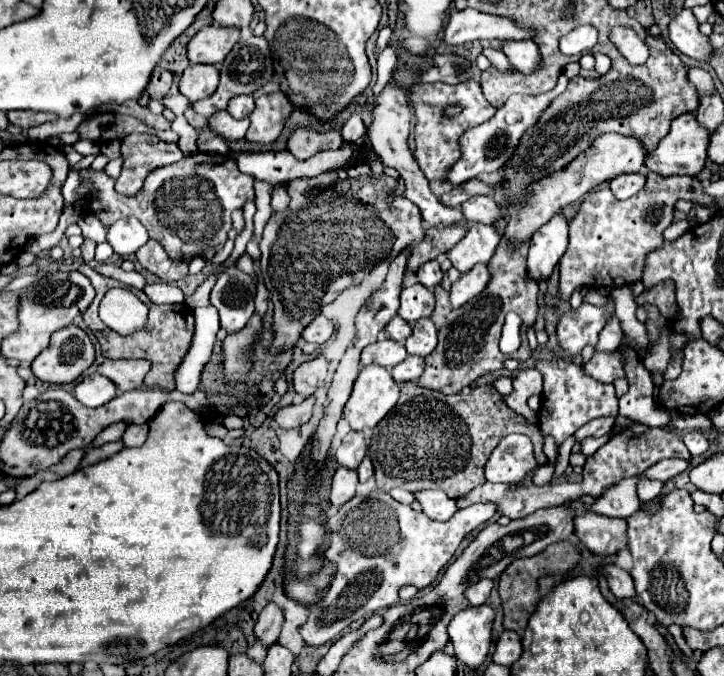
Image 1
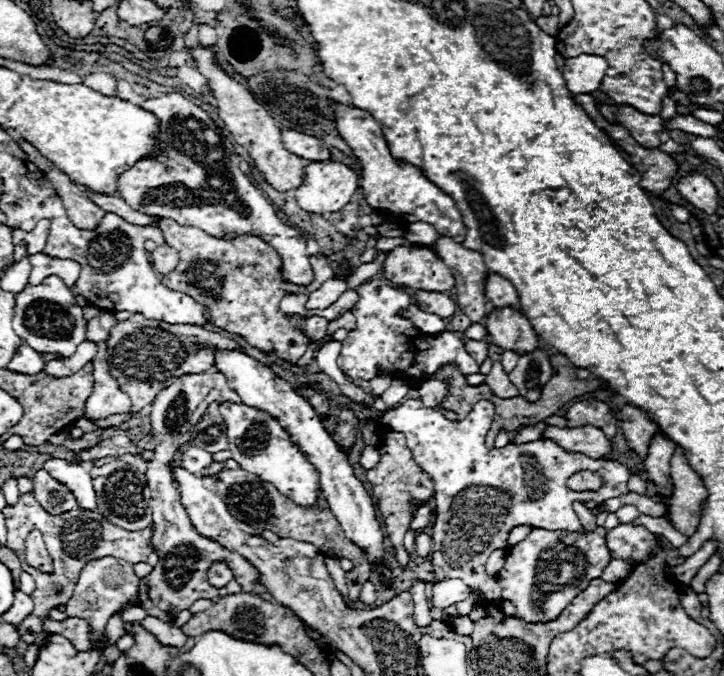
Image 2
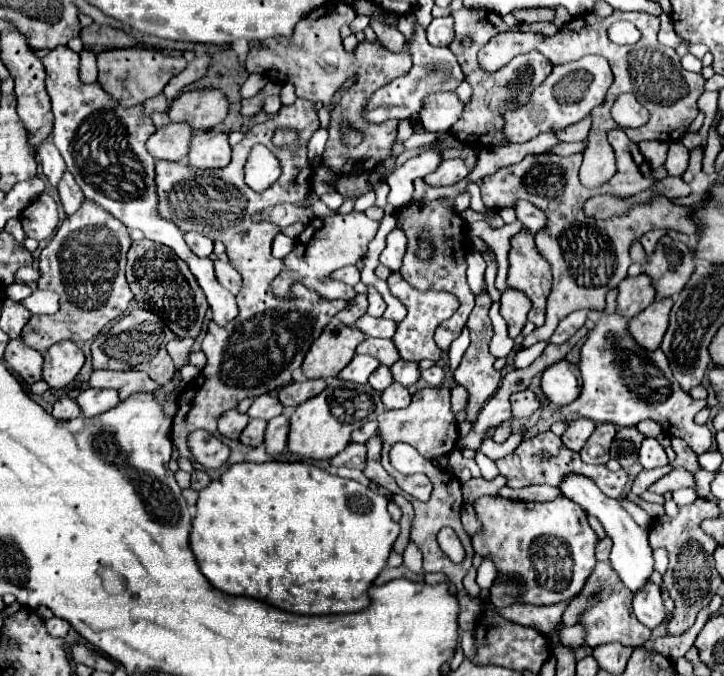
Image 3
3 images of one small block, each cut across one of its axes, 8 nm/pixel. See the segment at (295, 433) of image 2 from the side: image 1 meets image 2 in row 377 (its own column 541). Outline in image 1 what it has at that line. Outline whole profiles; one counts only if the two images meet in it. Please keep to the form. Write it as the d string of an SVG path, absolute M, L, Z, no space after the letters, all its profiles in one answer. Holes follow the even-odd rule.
M554 214L550 222L540 226L530 238L528 248L528 276L532 280L548 278L568 248L568 220Z

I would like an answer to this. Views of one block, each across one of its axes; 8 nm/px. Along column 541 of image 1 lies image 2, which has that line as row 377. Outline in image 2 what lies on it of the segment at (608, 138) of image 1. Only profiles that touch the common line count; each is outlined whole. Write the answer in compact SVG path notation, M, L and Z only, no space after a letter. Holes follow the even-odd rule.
M202 372L202 374L186 374L182 378L176 378L174 384L170 384L166 390L162 390L156 400L152 402L152 442L154 442L154 458L148 462L146 480L152 490L152 498L148 500L148 506L152 508L152 522L156 524L152 544L154 552L158 554L158 564L154 570L140 580L140 590L134 598L134 606L144 608L150 616L160 618L162 622L174 622L176 614L180 610L190 608L196 600L208 598L208 580L206 572L216 560L224 560L232 572L234 578L242 584L244 592L250 592L254 584L258 584L258 570L250 562L246 562L240 554L230 552L222 548L218 542L212 542L204 536L200 536L194 526L190 524L190 518L180 502L180 488L178 482L172 476L172 462L186 442L192 438L192 428L202 420L206 408L210 402L242 402L240 396L228 386L228 380L220 372Z

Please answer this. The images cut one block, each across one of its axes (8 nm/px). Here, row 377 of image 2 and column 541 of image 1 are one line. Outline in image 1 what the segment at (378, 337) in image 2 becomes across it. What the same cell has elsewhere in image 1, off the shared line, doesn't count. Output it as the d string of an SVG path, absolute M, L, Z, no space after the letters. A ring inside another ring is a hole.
M540 348L536 370L544 378L542 406L538 414L538 426L544 436L552 436L560 446L568 436L572 436L578 428L588 424L594 418L616 416L618 404L614 394L614 384L600 384L584 372L584 366L570 358L558 358L550 348Z

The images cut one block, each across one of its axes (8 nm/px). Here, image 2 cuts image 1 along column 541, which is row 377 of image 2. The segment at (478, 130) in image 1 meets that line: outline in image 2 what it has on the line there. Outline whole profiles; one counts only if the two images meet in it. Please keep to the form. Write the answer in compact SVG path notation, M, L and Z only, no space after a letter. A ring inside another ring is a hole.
M106 342L98 344L98 354L92 360L94 364L94 390L86 400L86 418L106 418L110 414L128 414L130 412L130 398L118 386L118 380L110 376L108 360L106 360L108 346Z

